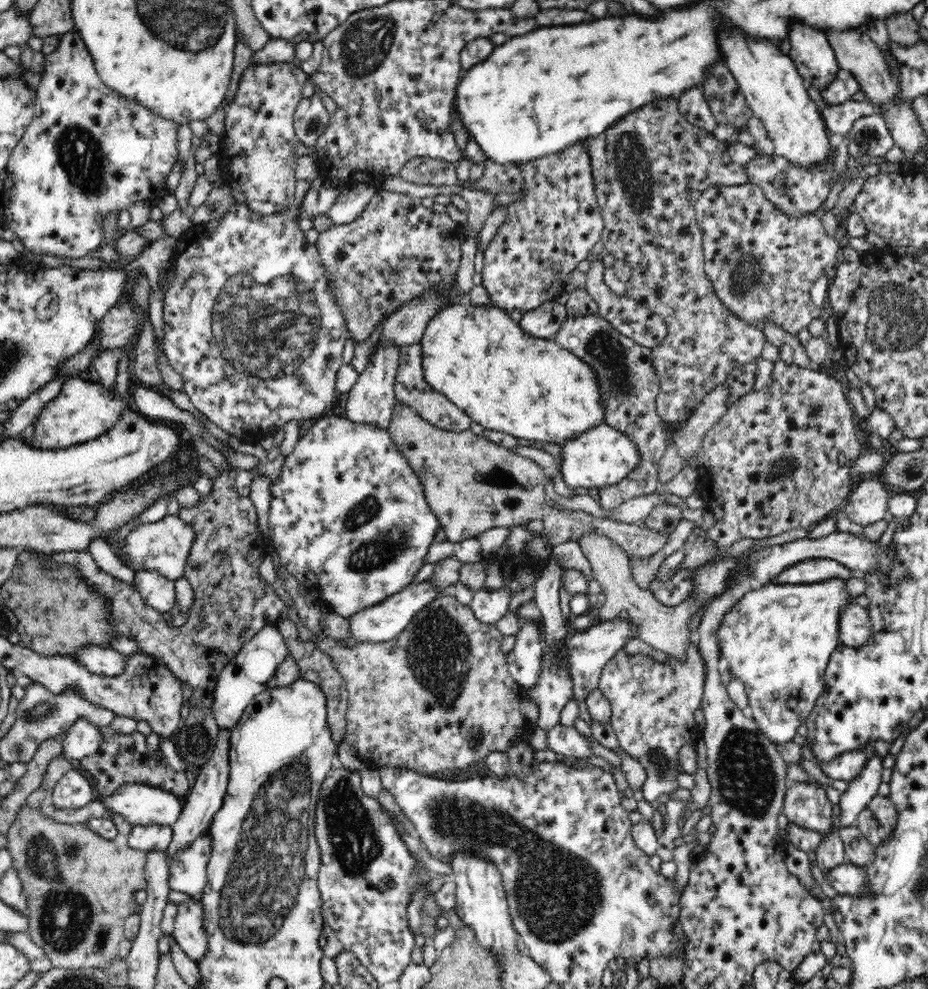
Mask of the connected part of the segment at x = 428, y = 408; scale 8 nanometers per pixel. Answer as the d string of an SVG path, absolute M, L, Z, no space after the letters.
M420 343L399 347L399 353L400 364L398 364L398 370L396 370L395 384L397 403L414 409L426 422L436 428L451 430L452 432L470 429L470 423L473 421L470 416L460 410L451 400L448 400L444 394L436 392L426 382L422 368L422 346L420 346Z

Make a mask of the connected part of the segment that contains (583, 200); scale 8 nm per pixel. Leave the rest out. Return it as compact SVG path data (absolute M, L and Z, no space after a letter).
M581 141L570 144L570 146L562 150L562 152L548 154L548 156L536 158L536 160L532 160L532 162L520 164L520 169L522 169L522 177L524 177L524 186L522 186L522 189L527 189L527 193L524 195L523 199L508 204L508 208L506 208L508 209L508 216L506 216L504 224L498 228L496 236L490 240L487 250L484 252L483 269L481 270L481 274L482 286L487 290L492 306L498 306L508 311L517 309L524 312L534 310L543 302L555 300L560 296L560 294L565 290L564 279L566 276L576 268L576 265L579 262L588 258L588 254L592 253L592 249L596 242L601 240L601 234L604 228L604 219L602 218L602 213L597 203L597 196L595 195L594 179L593 174L591 173L589 154L587 153L587 148L583 146Z

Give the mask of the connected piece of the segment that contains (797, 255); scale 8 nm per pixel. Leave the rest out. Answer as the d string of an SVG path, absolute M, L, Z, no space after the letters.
M748 182L736 186L714 185L710 186L710 188L706 188L695 202L695 217L700 229L702 229L704 270L706 271L706 276L713 284L713 289L717 297L730 312L733 312L744 322L754 324L760 329L762 322L773 322L792 335L797 335L798 332L802 332L814 318L820 316L820 308L817 308L812 299L810 299L810 288L812 288L812 284L820 278L820 274L826 274L830 281L834 280L837 265L842 261L841 250L843 243L841 236L830 236L830 234L826 233L826 230L822 227L822 221L820 221L814 213L800 215L799 217L790 217L790 215L786 215L782 209L770 202L770 199L764 195L762 187Z

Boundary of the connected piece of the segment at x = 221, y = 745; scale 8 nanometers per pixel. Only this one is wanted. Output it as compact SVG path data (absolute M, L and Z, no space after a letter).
M220 729L216 748L212 753L211 759L201 766L196 782L191 785L188 794L184 797L182 814L180 814L178 820L174 823L172 840L165 850L168 862L176 856L176 852L188 848L194 840L207 833L214 814L223 805L229 780L229 739L231 734L232 730L230 729Z

